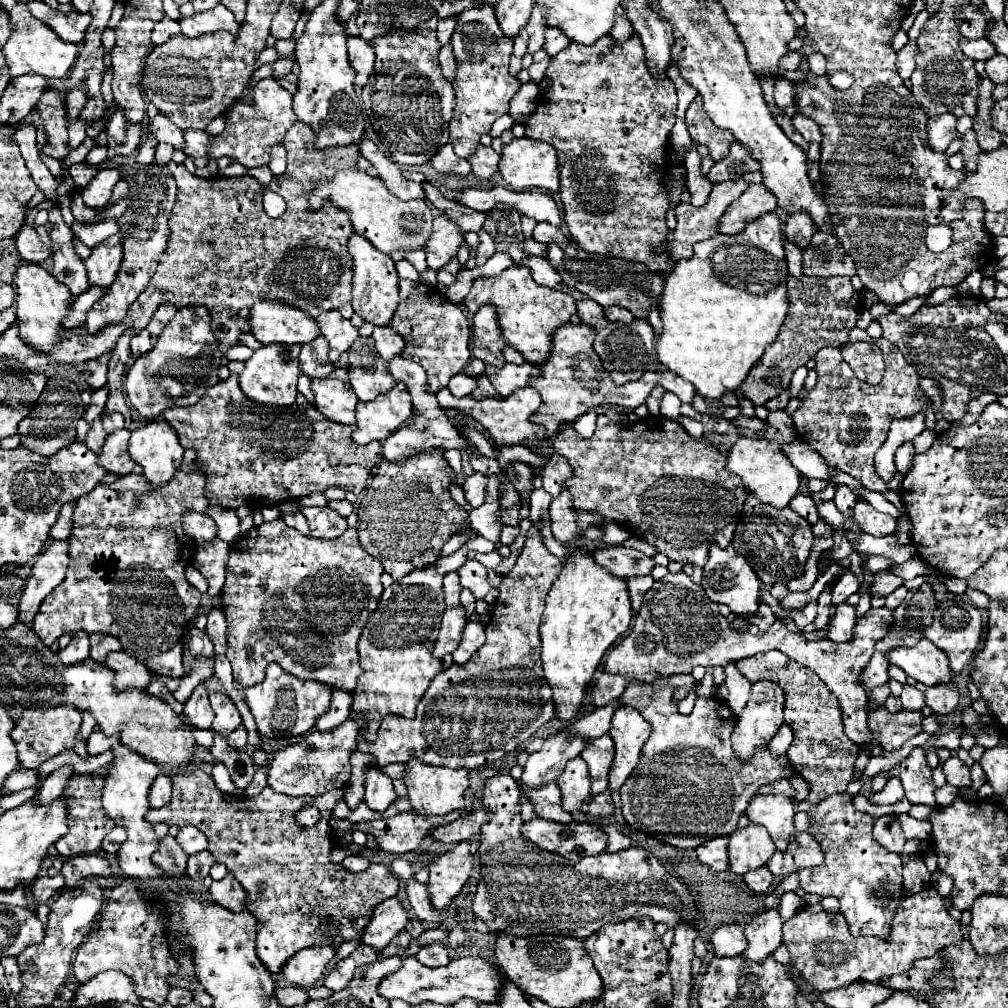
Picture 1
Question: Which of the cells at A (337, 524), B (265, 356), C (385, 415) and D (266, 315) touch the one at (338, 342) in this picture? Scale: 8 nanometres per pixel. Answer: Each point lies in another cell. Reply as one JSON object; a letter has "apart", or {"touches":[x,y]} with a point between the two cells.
{"A":"apart","B":"apart","C":"apart","D":{"touches":[317,325]}}

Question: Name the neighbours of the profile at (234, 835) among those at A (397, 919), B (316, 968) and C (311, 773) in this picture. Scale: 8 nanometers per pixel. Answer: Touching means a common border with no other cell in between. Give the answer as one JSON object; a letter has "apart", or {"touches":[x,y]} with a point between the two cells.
{"A":{"touches":[371,913]},"B":{"touches":[305,948]},"C":{"touches":[303,796]}}

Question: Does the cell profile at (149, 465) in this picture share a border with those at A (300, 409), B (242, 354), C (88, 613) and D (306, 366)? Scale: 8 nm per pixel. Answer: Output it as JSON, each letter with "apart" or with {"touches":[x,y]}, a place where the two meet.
{"A":{"touches":[174,432]},"B":"apart","C":{"touches":[181,462]},"D":"apart"}

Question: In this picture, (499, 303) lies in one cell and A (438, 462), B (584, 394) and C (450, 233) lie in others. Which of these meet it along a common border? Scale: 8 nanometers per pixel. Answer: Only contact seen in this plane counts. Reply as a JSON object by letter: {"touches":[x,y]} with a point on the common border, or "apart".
{"A":"apart","B":{"touches":[551,343]},"C":"apart"}

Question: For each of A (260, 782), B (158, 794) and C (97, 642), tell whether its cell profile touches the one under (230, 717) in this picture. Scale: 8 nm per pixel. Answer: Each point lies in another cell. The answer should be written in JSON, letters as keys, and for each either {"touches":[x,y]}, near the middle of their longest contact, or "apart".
{"A":"apart","B":"apart","C":"apart"}

